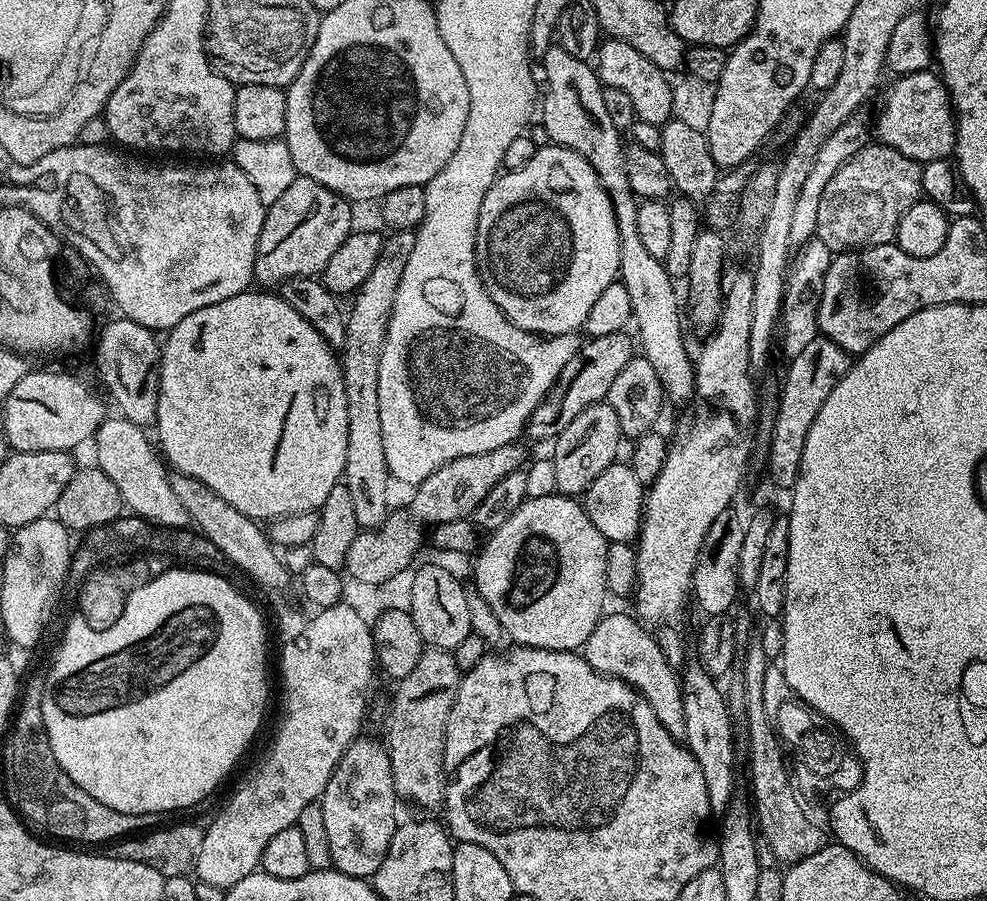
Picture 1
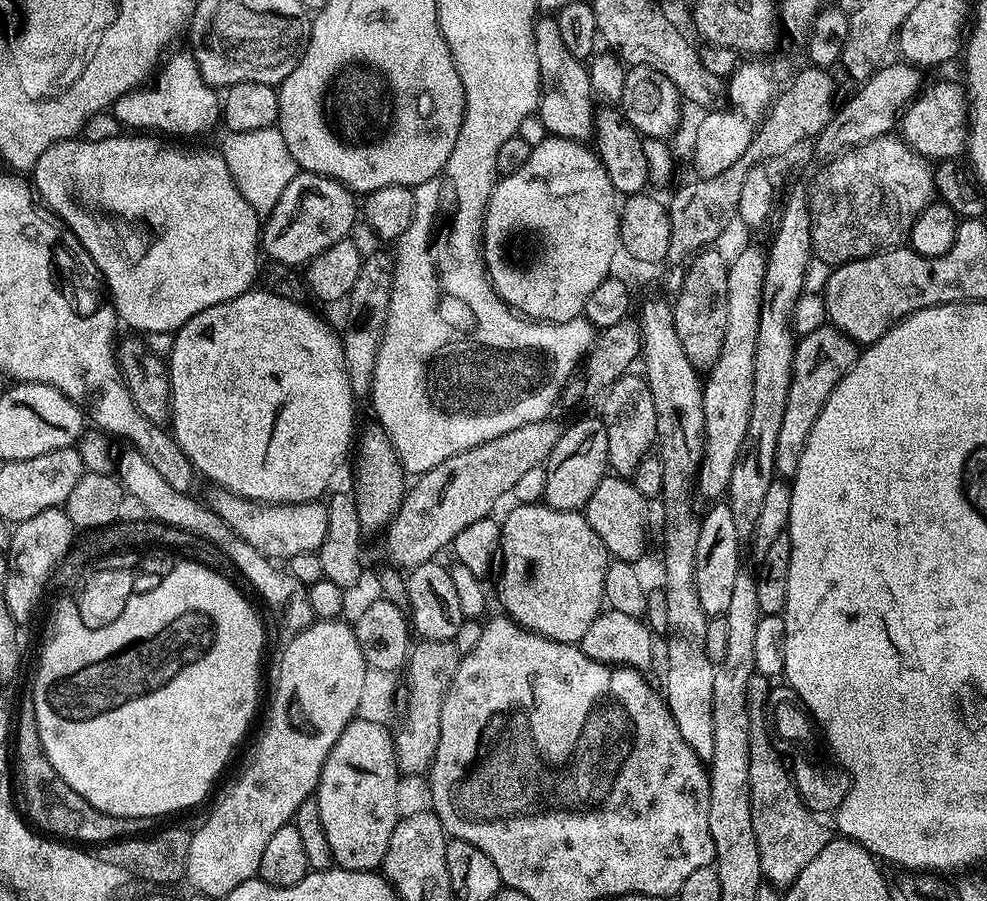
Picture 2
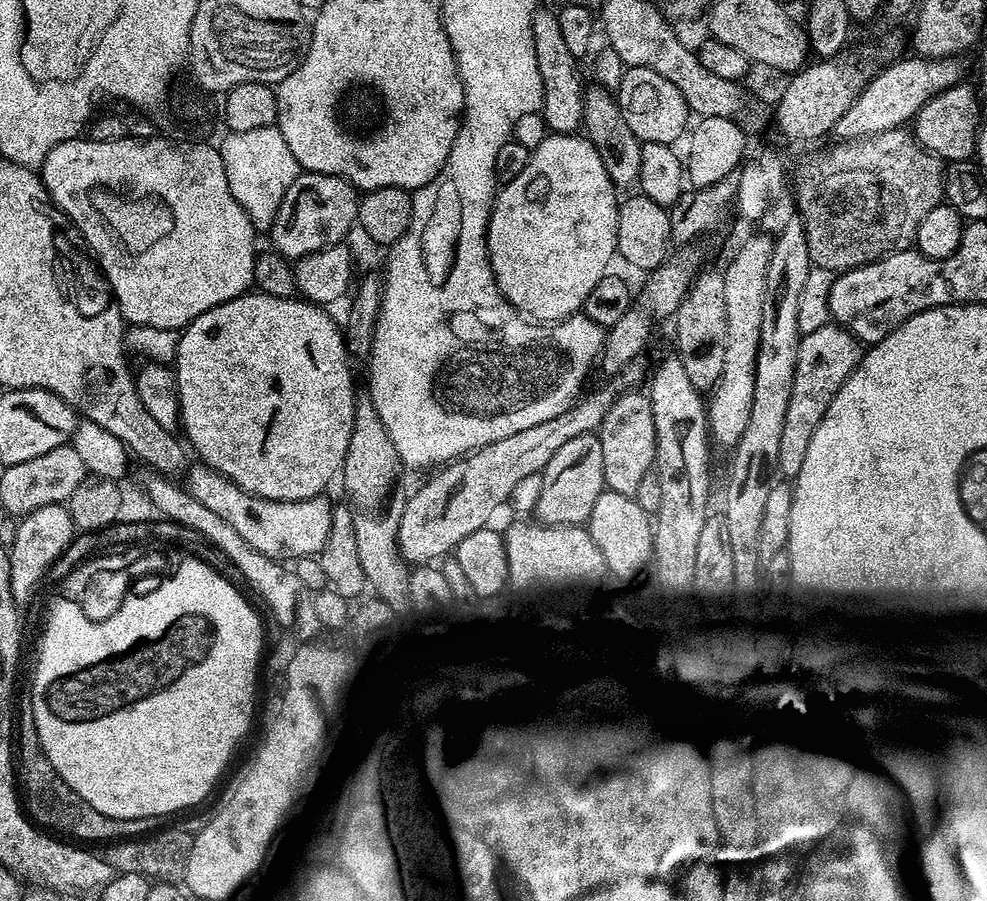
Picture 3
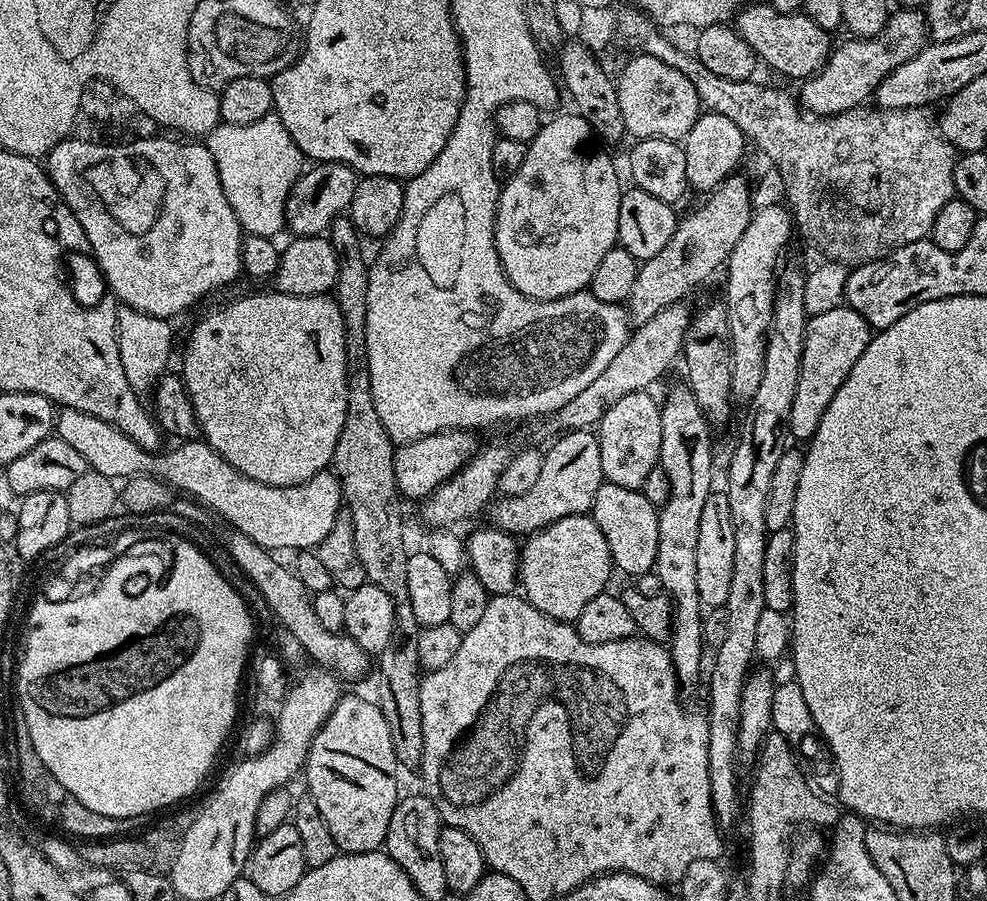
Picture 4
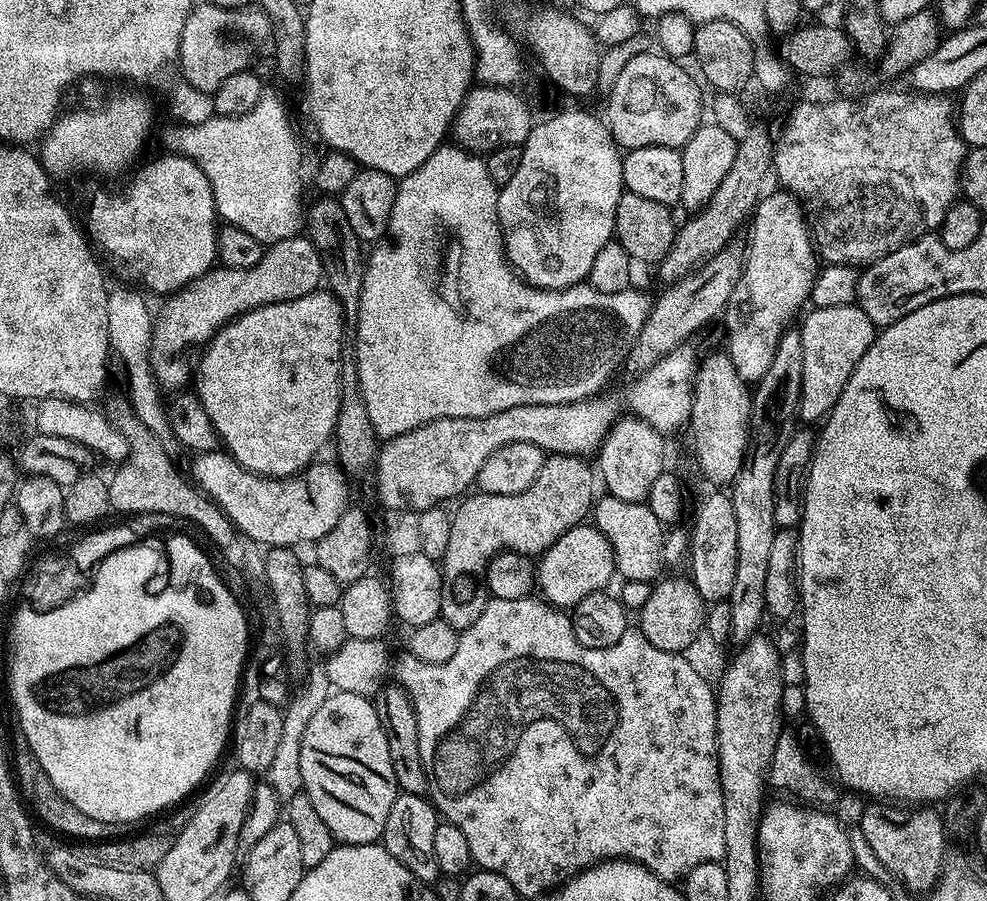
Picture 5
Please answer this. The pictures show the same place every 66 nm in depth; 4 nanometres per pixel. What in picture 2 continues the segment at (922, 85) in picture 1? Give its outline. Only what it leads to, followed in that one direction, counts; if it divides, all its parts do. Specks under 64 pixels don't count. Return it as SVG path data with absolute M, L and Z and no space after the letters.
M940 80L937 84L932 84L923 89L903 109L902 115L898 121L898 132L905 144L910 147L920 156L927 156L929 161L939 162L942 160L951 160L959 157L965 151L968 142L968 102L965 89L960 88L956 84L951 84L948 80Z

